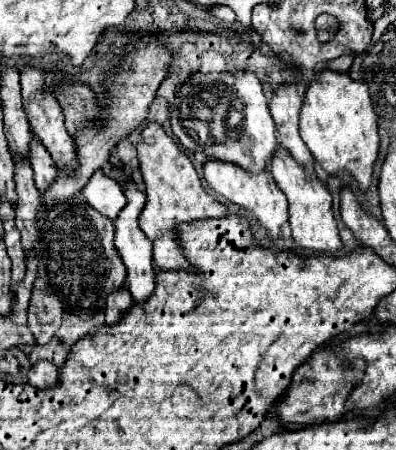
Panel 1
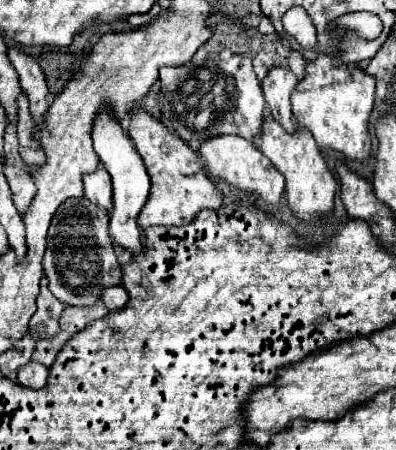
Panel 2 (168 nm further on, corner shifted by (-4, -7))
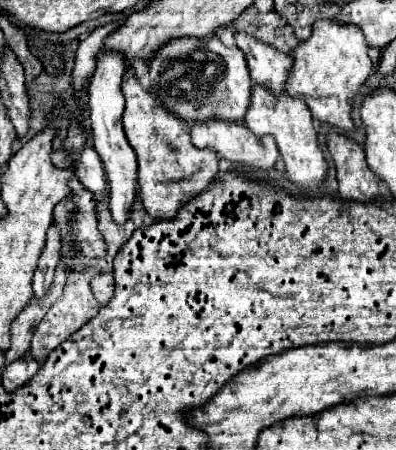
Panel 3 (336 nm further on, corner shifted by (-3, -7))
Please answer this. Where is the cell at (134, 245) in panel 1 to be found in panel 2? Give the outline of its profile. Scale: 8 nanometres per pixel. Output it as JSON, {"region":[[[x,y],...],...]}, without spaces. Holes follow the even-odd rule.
{"region":[[[101,111],[101,115],[97,115],[97,123],[93,123],[93,147],[113,179],[113,211],[109,213],[111,237],[115,243],[129,249],[133,255],[139,255],[141,229],[137,225],[137,215],[149,197],[149,175],[145,171],[143,159],[133,147],[133,141],[123,133],[121,123],[117,123],[113,115],[105,115],[105,111]]]}

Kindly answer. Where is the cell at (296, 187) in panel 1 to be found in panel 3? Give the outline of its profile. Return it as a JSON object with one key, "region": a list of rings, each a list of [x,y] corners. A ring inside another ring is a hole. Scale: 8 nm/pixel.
{"region":[[[254,85],[252,103],[250,103],[250,109],[248,109],[248,115],[244,117],[244,121],[256,137],[264,137],[264,135],[274,137],[278,151],[284,159],[288,179],[292,183],[300,185],[304,191],[312,191],[324,183],[324,179],[328,175],[328,165],[318,147],[318,137],[312,127],[310,111],[308,111],[308,107],[304,107],[302,99],[292,99],[288,95],[280,95],[280,99],[276,99],[270,91],[264,91],[262,87]]]}

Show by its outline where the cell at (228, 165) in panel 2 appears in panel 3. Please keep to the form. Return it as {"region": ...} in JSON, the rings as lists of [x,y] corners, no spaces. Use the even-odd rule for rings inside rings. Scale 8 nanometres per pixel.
{"region":[[[200,123],[192,127],[192,145],[198,149],[212,149],[218,157],[224,157],[236,165],[248,165],[254,171],[272,171],[280,153],[276,151],[276,143],[272,139],[256,139],[246,125],[232,125],[232,123]]]}

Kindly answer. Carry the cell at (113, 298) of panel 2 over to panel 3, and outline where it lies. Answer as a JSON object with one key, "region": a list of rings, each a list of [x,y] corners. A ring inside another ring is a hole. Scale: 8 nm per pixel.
{"region":[[[102,273],[92,279],[92,293],[100,305],[106,305],[114,295],[114,277],[112,273]]]}

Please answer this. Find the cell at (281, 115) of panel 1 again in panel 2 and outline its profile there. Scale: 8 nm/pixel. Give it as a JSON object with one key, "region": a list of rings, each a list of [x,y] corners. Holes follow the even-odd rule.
{"region":[[[271,67],[261,81],[263,97],[269,113],[283,125],[285,131],[295,131],[295,121],[291,113],[291,91],[297,87],[297,77],[289,67]]]}

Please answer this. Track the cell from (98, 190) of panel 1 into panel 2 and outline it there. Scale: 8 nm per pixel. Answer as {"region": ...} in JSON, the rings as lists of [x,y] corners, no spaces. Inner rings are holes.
{"region":[[[97,167],[97,171],[93,171],[93,173],[87,173],[83,177],[83,185],[85,185],[85,197],[91,203],[111,211],[111,207],[113,207],[111,179],[109,179],[109,173],[103,167]]]}

